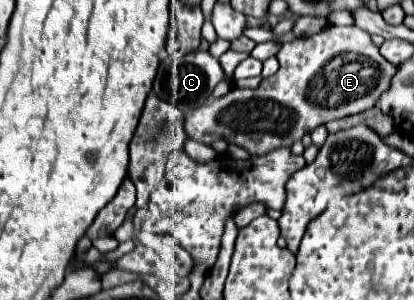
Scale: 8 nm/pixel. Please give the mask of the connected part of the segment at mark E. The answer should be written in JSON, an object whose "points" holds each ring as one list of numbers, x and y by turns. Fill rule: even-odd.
{"points":[[328,24,328,26,322,28,318,34,312,34,312,36,306,36,306,38,294,38,294,40,290,40,290,42,284,42,282,48,280,48,280,52,278,52,276,56,278,56,278,60,280,60,278,72,272,74,272,76,268,76,268,78,262,78,262,82,260,82,258,88,248,90,248,88,236,88,236,86,234,86,226,96,222,96,222,98,210,98,206,104,202,104,200,108,196,108,196,110,192,110,190,114,186,114,186,134,188,134,188,138,192,138,192,140,196,140,196,142,202,142,202,144,208,144,208,146,210,146,212,142,216,142,216,140,222,138,222,140,226,140,228,144,236,144,236,146,244,148,250,156,264,156,264,154,268,154,270,150,282,148,282,146,290,148,294,142,302,140,304,134,310,134,314,128,318,128,318,126,322,126,322,124,326,124,326,122,330,122,330,120,346,118,346,116,352,116,352,114,358,114,358,112,364,112,364,110,374,108,374,106,378,104,382,92,386,92,386,88,390,88,390,80,392,80,394,72,398,70,394,64,390,64,390,62,380,54,380,50,378,50,378,46,372,42,370,34,364,32,364,30,360,30,358,26,334,26,334,24]]}

